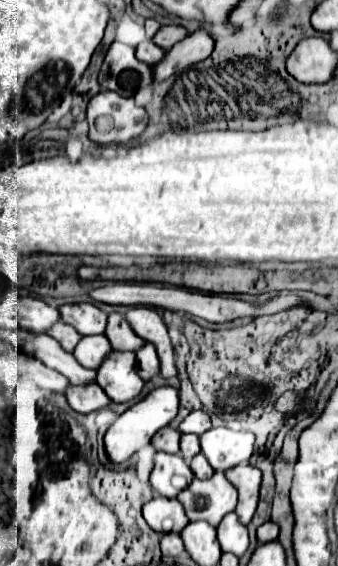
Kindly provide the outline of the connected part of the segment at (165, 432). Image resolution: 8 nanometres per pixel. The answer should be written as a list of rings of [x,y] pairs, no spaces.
[[[162,427],[156,437],[152,437],[152,445],[156,447],[156,451],[164,451],[164,453],[178,453],[178,439],[180,433],[172,427]]]

